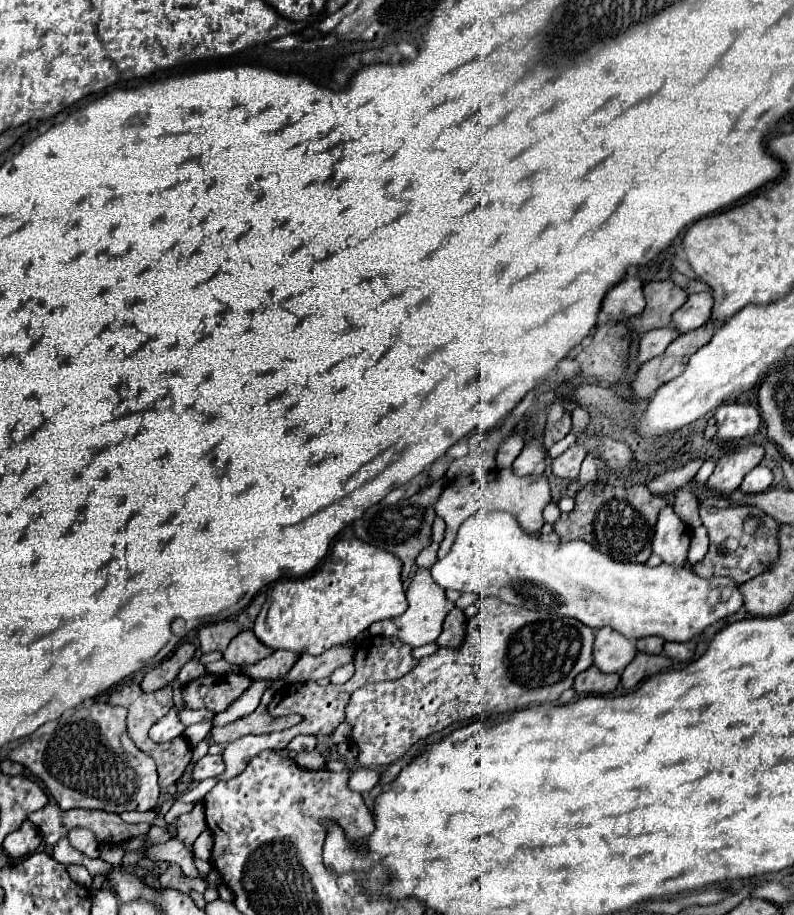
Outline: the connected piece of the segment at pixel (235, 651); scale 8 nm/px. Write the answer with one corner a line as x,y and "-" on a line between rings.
243,631
229,643
227,651
223,653
223,659
233,665
243,667
243,665
253,665
271,653
273,653
273,649
259,643
259,639
255,637
253,631

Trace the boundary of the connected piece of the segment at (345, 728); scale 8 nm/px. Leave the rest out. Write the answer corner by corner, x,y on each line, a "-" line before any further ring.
341,723
333,733
331,733
331,739
333,739
333,743
335,745
341,745
343,741
347,741
349,739
349,735
351,735
351,725
349,723

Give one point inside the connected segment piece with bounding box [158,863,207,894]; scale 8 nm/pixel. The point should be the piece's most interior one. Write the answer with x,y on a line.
173,878

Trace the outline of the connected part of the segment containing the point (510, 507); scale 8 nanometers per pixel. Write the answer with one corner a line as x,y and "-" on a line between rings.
509,467
507,469
495,469
487,475
485,483
479,483
479,481
471,481
467,483
465,479
457,479
453,483
449,483
439,501
435,503
435,511
439,517
445,519
447,523
447,529
445,529
445,539
441,541
441,547
437,551
437,559
445,557
455,541
455,535
461,527
461,521
465,521
469,515
473,515
475,511
479,509
491,509
491,511
497,511
497,509
505,509
507,513
515,515
519,525
525,527
527,533
537,533
541,527
543,527
543,507
547,505
547,501
551,499
551,491
549,491
549,483
545,479
545,475
527,475
527,477
519,477
515,475

